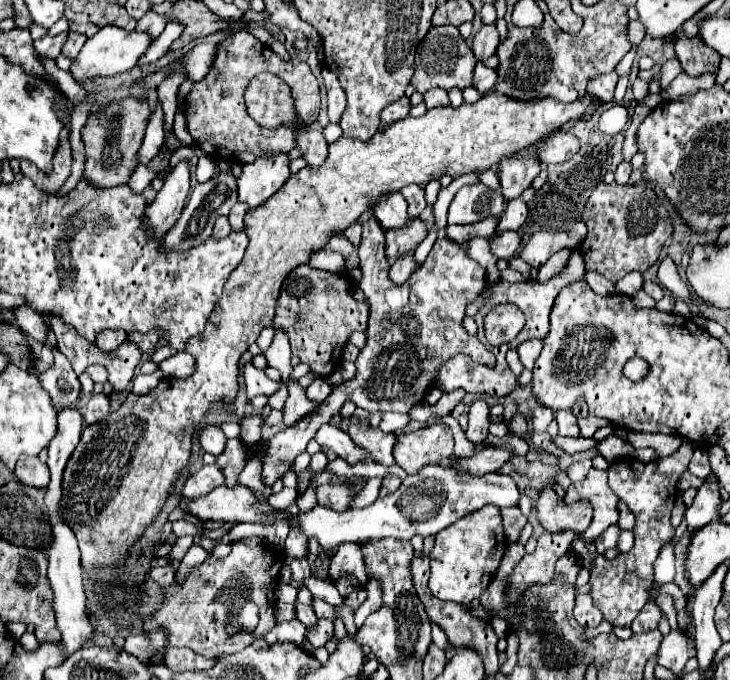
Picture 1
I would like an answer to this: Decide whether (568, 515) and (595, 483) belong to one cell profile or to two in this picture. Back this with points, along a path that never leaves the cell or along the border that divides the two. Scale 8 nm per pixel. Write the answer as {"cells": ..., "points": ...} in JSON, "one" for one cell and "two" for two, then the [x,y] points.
{"cells":"two","points":[[563,498],[564,502],[569,505],[580,500],[587,500],[587,503],[590,503],[591,507],[593,508],[593,517]]}

